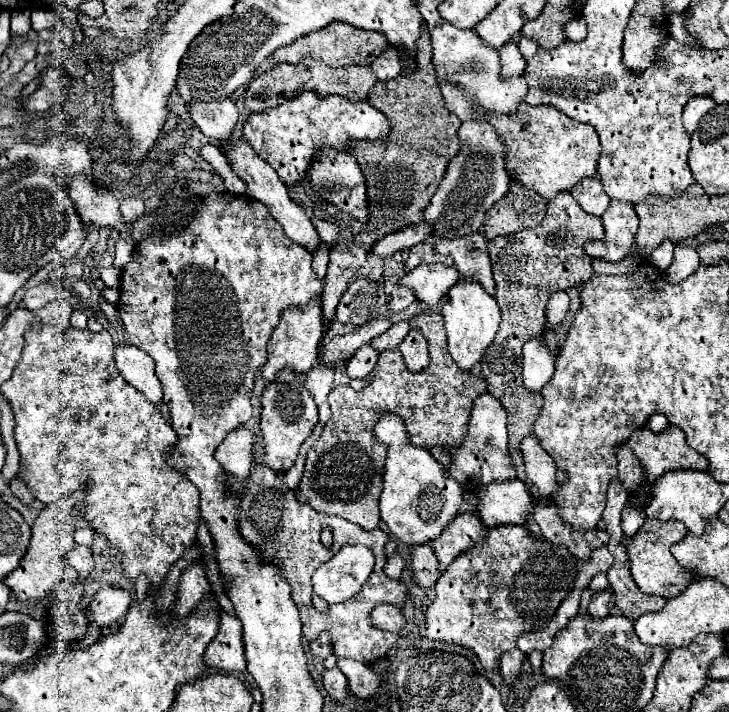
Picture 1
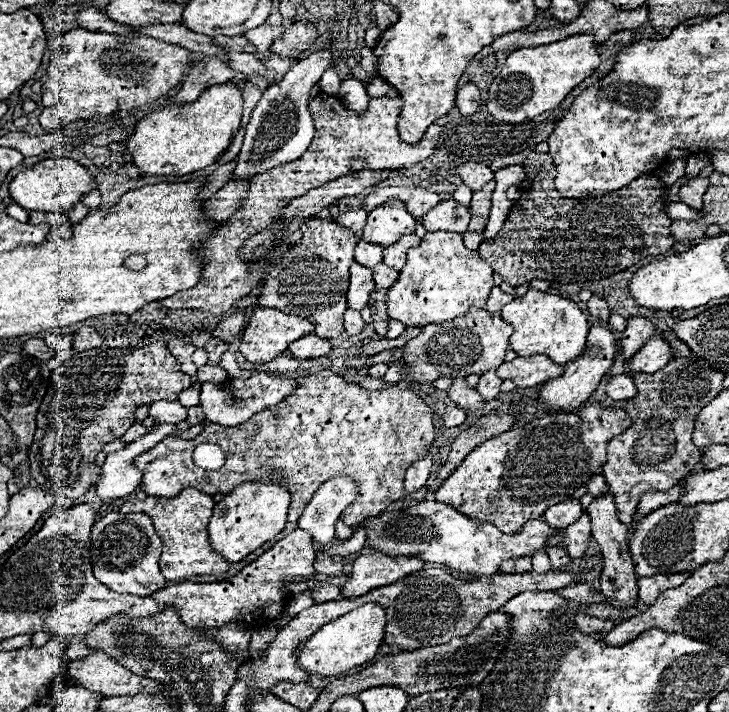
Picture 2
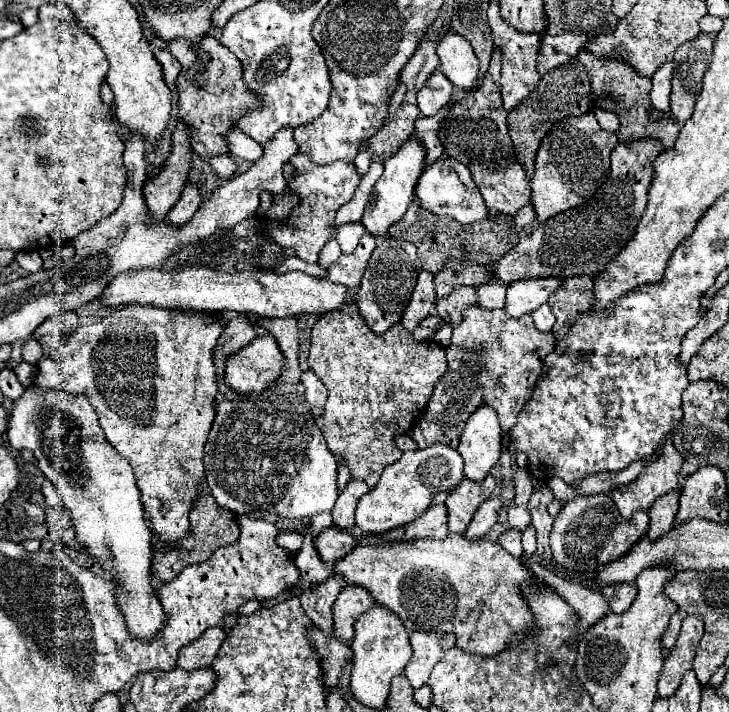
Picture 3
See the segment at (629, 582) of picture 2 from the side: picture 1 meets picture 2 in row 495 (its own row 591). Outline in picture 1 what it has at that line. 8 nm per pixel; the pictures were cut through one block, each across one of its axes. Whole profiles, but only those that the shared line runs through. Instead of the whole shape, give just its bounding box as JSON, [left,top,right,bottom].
[588,590,612,620]

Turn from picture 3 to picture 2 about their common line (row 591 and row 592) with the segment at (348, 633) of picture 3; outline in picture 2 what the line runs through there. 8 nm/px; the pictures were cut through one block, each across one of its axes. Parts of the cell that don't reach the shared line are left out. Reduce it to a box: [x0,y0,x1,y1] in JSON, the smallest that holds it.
[342,552,424,598]

